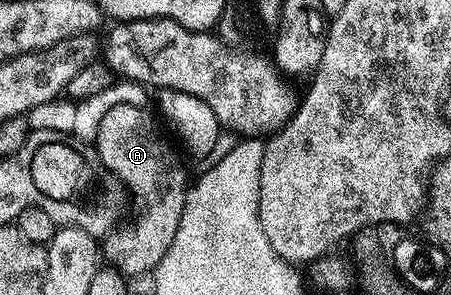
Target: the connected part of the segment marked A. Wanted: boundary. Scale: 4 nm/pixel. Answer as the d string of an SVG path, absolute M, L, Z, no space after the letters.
M117 105L101 117L93 147L107 171L112 171L135 198L135 220L120 222L102 240L101 255L120 276L154 272L173 243L185 208L189 180L175 151L163 140L153 116L143 107Z

